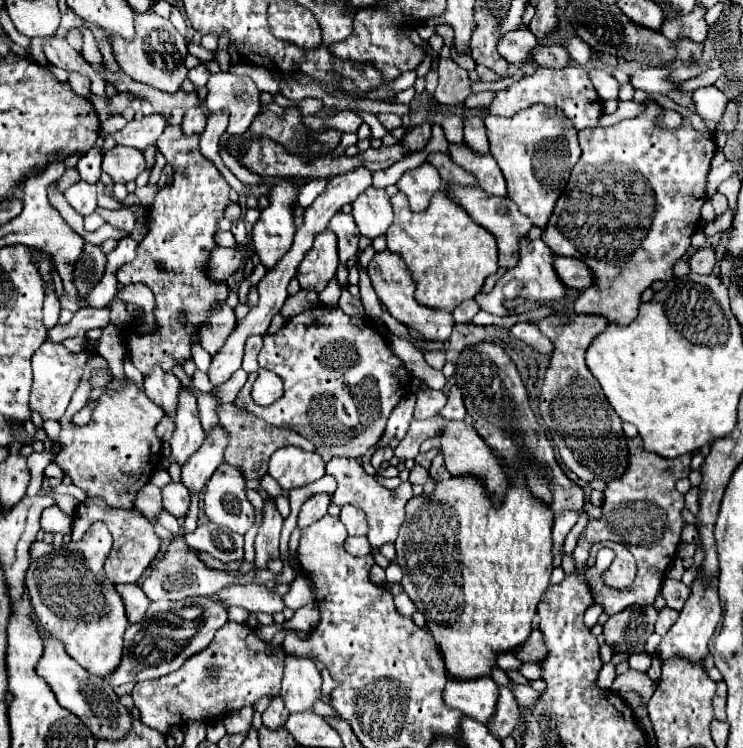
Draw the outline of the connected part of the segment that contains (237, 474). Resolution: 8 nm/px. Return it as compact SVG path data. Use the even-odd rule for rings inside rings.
M223 463L205 487L205 513L209 521L245 535L255 523L255 511L245 495L245 479L239 469Z

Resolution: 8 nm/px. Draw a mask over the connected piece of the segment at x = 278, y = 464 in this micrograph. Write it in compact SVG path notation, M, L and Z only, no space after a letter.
M281 447L269 461L269 475L273 475L281 489L289 491L321 479L325 475L325 461L317 453Z

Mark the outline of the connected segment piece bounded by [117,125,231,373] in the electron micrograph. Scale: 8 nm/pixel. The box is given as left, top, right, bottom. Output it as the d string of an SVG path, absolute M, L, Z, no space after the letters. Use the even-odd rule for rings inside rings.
M179 125L167 127L161 133L161 137L157 139L157 147L165 155L167 163L171 163L171 167L173 167L173 173L175 173L173 183L159 189L155 203L149 207L149 215L147 215L149 233L137 245L137 257L133 261L125 263L121 269L117 269L117 279L121 285L143 283L155 293L155 303L157 303L155 317L157 317L159 331L157 333L137 333L129 325L123 333L125 341L127 341L127 351L131 351L131 359L141 373L149 373L153 369L153 365L161 365L165 371L171 371L173 363L183 365L185 359L191 359L191 343L197 339L199 325L203 325L207 321L209 311L215 303L227 299L227 283L213 283L205 275L205 265L211 255L211 249L215 247L213 235L217 231L217 221L223 217L223 211L229 203L231 187L227 185L223 175L217 171L217 167L199 153L199 135L187 137L187 135L183 135ZM155 261L161 261L165 269L159 271ZM181 311L187 315L187 321L179 321Z

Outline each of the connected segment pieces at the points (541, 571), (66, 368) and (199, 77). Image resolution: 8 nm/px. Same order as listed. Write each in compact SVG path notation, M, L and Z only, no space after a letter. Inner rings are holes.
M519 471L509 475L509 487L507 487L507 493L501 499L499 507L493 505L493 499L491 499L489 491L485 489L485 483L481 481L481 477L473 477L473 475L457 475L457 477L451 475L445 481L437 481L435 491L431 495L417 495L407 503L405 525L401 525L399 537L395 541L397 565L403 567L401 585L403 585L403 591L409 595L409 599L415 603L415 607L425 615L427 625L433 633L433 639L441 647L441 653L443 653L443 659L445 659L445 669L451 677L455 677L455 679L477 679L477 677L491 675L491 669L497 665L495 663L497 655L501 651L513 651L515 647L519 647L529 637L529 633L533 629L533 617L537 613L537 603L541 601L541 595L545 593L545 589L549 587L549 577L551 577L551 571L553 571L551 527L553 527L553 511L539 497L535 497L531 493L531 489L527 485L527 479Z
M45 341L41 345L41 349L37 349L37 353L31 359L31 363L33 363L31 411L41 413L43 419L55 419L55 421L59 421L63 417L69 401L71 401L73 391L77 389L77 383L81 381L83 367L85 367L85 363L87 363L89 357L91 357L89 351L83 351L83 353L73 355L63 345L53 345L53 343Z
M197 65L197 67L189 69L187 79L195 85L195 89L201 89L201 87L205 87L205 83L209 79L209 71L205 69L205 65Z

